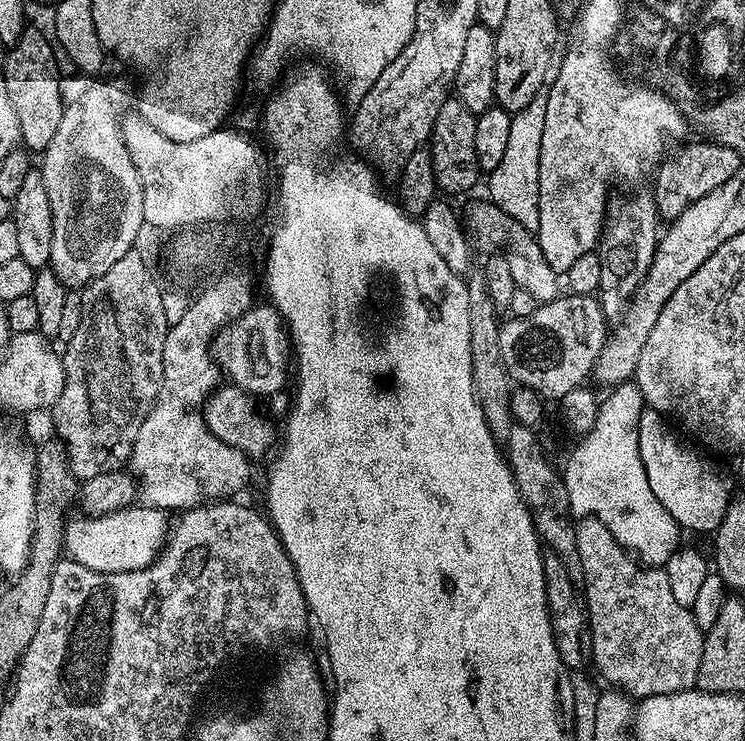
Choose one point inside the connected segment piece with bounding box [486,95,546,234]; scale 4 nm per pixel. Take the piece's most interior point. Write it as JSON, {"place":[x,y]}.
{"place":[513,186]}

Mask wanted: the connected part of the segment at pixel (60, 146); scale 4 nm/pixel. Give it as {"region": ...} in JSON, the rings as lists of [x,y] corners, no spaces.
{"region":[[[104,80],[101,84],[92,84],[77,100],[67,101],[62,122],[58,125],[58,131],[54,134],[54,139],[50,141],[50,146],[42,153],[44,165],[39,165],[38,170],[44,175],[46,182],[46,194],[50,194],[50,210],[52,211],[52,237],[50,238],[50,267],[55,272],[56,277],[62,281],[69,289],[80,290],[85,284],[90,283],[94,278],[106,274],[122,254],[133,251],[137,247],[136,239],[140,236],[140,231],[145,231],[144,211],[142,210],[142,182],[138,178],[138,170],[134,170],[134,162],[130,162],[130,150],[126,150],[126,142],[120,133],[120,121],[129,111],[128,92],[120,84],[115,84],[112,80]]]}

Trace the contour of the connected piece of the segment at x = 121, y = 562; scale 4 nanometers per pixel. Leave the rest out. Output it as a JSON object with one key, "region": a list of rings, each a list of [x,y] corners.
{"region":[[[136,506],[131,510],[121,511],[119,514],[101,515],[99,518],[93,519],[96,520],[93,524],[72,524],[72,522],[68,522],[64,526],[62,548],[71,559],[77,560],[79,564],[87,564],[90,570],[98,570],[99,572],[142,570],[145,564],[151,564],[153,559],[160,555],[162,541],[170,531],[170,520],[164,516],[167,515],[162,514],[159,508]]]}

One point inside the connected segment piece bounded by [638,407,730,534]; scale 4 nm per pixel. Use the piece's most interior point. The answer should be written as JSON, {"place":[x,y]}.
{"place":[695,493]}

